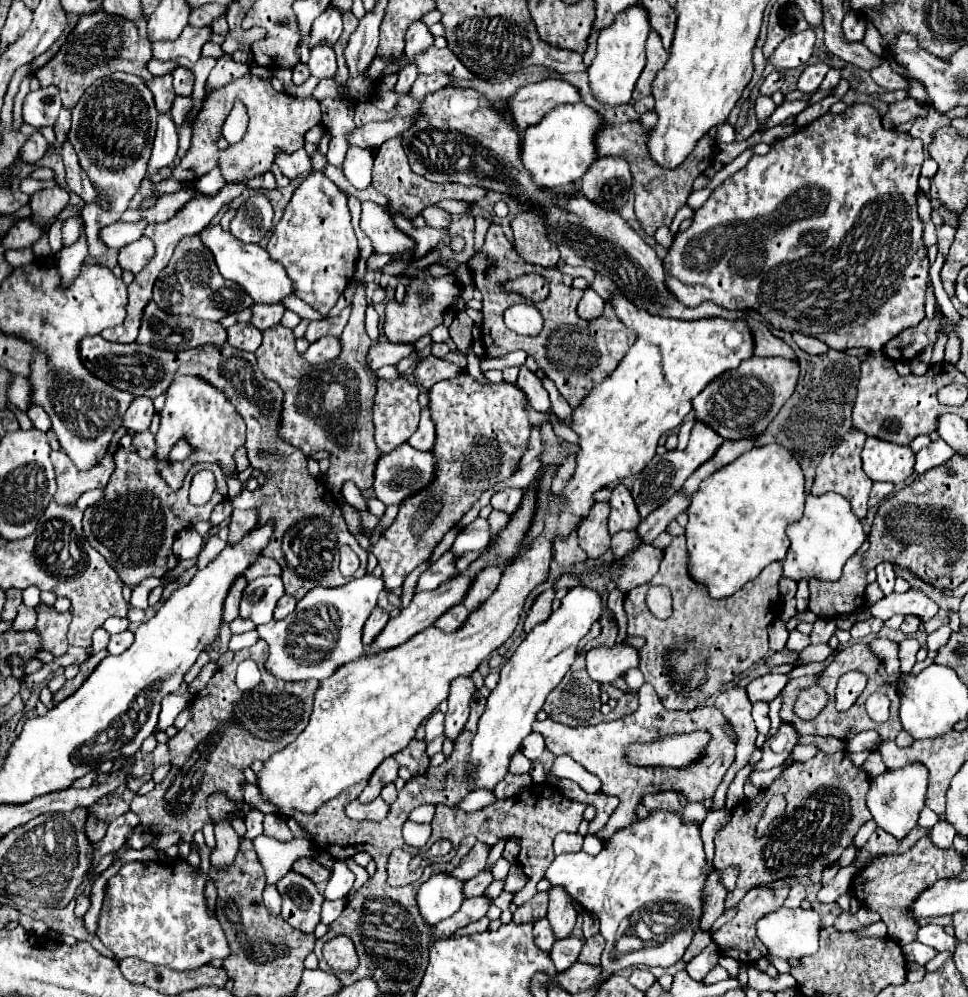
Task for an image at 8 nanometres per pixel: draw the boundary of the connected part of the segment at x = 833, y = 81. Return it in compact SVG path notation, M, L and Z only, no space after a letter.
M831 69L831 71L825 75L823 83L819 85L819 91L831 91L833 87L837 87L839 81L841 81L841 71L839 71L839 69Z

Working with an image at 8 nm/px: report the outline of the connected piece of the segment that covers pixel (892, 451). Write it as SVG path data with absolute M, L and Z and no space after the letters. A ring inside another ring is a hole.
M867 437L863 453L863 471L873 481L901 483L913 473L915 453L907 445L895 445L883 439Z

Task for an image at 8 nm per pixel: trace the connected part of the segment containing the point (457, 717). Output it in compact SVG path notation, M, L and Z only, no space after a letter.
M459 677L451 683L449 697L447 697L449 709L445 713L445 735L453 741L465 727L465 721L469 717L469 701L475 691L477 687L471 677Z

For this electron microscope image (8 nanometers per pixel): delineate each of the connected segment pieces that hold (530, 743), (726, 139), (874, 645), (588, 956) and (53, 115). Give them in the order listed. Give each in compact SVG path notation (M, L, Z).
M531 733L529 737L525 737L525 741L521 745L523 755L531 761L537 761L539 755L543 753L543 749L545 749L545 739L543 739L543 735L537 735L537 733Z
M727 121L717 127L717 143L733 143L735 141L735 127Z
M876 638L869 643L869 648L884 664L888 674L897 674L901 672L897 643L884 638Z
M599 933L593 935L593 937L589 937L589 939L585 939L585 943L583 943L583 951L581 951L581 955L579 955L579 961L597 965L599 959L601 959L603 947L605 947L605 943L603 943L603 935L599 935Z
M55 85L31 91L23 101L23 121L33 127L55 125L59 111L61 111L61 93L59 87Z

